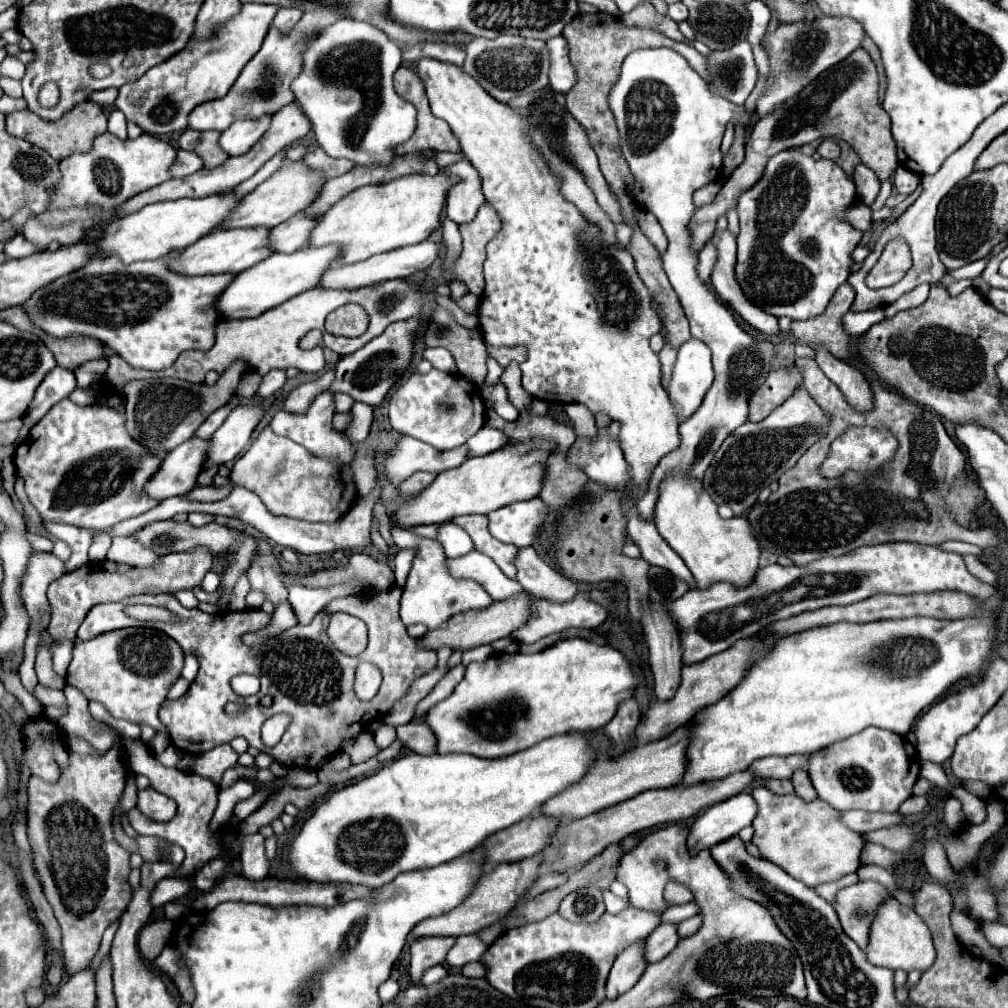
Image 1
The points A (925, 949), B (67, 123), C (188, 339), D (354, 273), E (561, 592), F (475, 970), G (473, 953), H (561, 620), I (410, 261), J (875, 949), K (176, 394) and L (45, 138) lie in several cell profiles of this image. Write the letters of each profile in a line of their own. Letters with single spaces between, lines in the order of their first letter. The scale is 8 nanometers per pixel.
A J
B L
C
D I
E
F
G
H
K

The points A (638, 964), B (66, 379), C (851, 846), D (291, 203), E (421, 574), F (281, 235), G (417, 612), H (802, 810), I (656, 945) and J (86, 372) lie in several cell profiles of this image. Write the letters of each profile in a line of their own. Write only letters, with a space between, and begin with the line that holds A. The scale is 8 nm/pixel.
A
B
C H
D
E G
F
I
J

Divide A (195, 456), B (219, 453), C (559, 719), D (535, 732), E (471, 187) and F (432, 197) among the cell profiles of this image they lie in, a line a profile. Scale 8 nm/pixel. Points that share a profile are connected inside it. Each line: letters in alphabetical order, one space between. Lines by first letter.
A
B
C D
E
F

